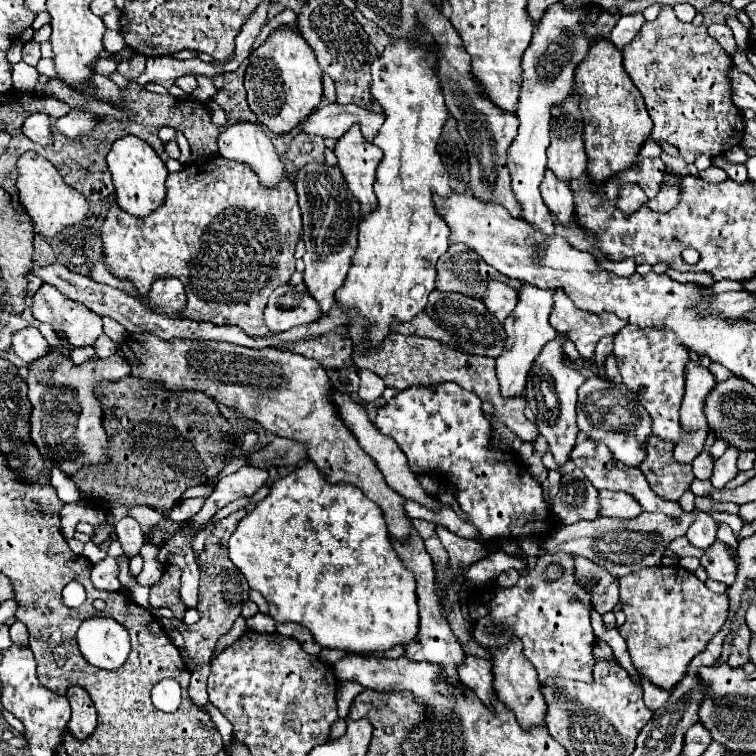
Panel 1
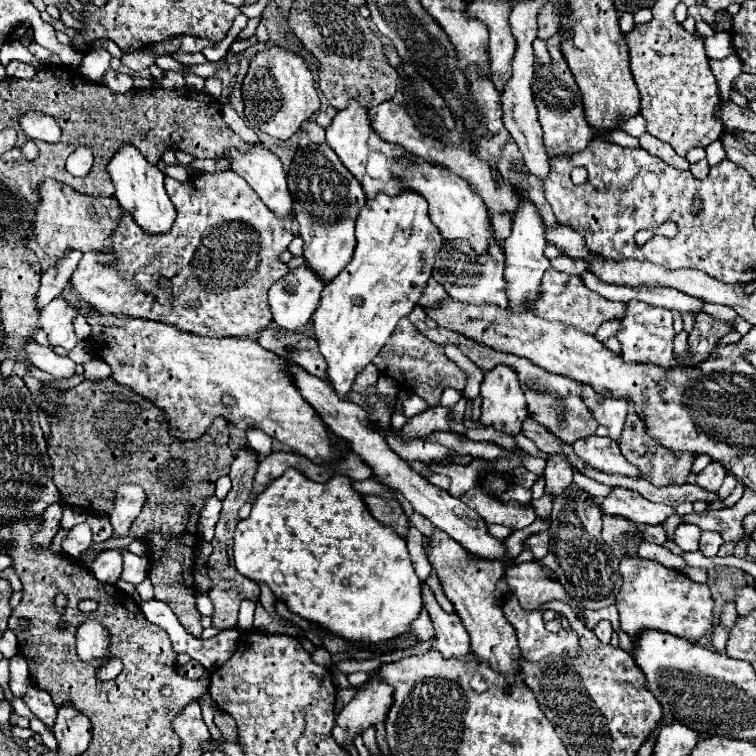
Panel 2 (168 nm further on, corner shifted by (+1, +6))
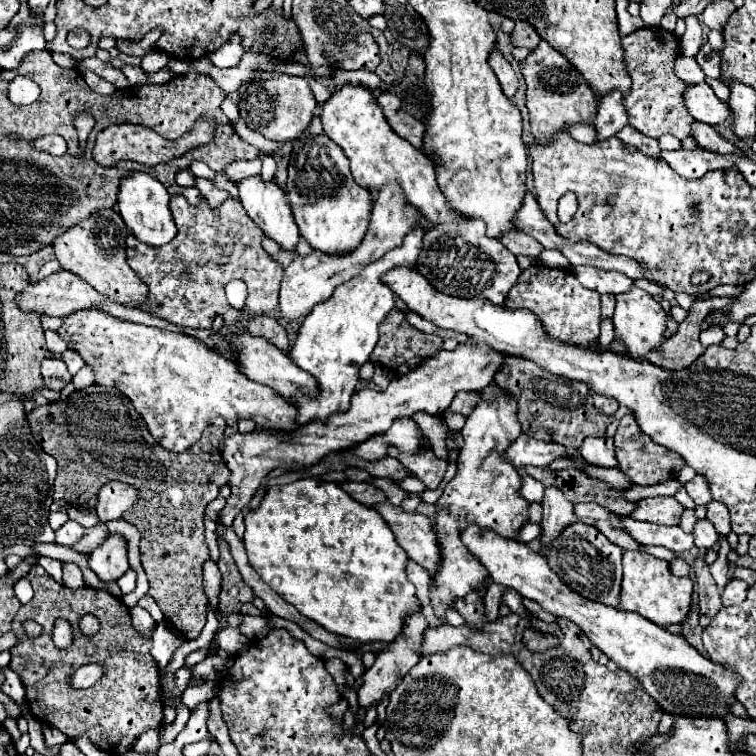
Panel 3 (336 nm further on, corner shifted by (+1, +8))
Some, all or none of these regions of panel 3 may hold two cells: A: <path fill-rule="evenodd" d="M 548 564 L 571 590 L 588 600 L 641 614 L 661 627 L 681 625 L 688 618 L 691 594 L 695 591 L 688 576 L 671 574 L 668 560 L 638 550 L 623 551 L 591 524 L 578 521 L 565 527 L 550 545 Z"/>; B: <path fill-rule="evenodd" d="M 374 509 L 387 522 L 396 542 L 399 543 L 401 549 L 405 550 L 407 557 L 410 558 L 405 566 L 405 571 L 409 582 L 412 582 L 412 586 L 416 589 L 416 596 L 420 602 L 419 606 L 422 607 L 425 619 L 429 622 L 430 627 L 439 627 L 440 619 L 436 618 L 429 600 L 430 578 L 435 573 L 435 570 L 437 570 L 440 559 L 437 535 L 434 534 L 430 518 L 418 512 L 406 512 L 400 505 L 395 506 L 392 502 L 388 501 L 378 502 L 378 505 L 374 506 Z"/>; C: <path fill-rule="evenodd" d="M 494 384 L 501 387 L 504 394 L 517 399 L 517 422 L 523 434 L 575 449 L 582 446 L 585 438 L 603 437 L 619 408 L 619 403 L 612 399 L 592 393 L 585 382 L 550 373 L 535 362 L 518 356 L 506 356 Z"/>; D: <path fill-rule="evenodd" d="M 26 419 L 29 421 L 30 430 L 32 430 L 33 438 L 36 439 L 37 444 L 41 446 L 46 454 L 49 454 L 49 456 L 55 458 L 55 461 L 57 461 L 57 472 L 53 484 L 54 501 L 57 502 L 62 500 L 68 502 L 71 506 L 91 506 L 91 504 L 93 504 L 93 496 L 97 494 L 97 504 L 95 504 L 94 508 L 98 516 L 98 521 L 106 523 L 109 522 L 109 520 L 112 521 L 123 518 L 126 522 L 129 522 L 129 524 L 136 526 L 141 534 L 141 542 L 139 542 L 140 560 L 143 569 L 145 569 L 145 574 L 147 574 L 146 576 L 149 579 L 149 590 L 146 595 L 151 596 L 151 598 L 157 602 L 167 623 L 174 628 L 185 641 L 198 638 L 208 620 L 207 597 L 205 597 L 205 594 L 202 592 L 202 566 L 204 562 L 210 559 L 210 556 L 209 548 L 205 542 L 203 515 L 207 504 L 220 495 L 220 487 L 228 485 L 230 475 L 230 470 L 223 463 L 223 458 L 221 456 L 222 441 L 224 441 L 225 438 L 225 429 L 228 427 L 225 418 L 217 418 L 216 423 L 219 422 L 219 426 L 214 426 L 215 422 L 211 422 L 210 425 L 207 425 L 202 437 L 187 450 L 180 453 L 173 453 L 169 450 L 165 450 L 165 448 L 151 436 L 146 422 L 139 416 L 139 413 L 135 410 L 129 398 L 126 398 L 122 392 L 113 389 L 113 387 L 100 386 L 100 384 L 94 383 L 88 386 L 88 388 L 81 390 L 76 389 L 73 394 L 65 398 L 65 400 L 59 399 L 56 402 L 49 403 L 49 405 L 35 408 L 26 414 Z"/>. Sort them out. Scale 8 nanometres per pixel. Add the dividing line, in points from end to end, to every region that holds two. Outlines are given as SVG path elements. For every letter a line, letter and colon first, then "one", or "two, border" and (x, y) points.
A: two, border (623, 551), (621, 556), (621, 582), (618, 607)
B: two, border (409, 559), (417, 561), (431, 575)
C: two, border (591, 392), (589, 395), (592, 398), (593, 404), (601, 412), (612, 415)
D: two, border (97, 493), (107, 481), (118, 480), (129, 484), (137, 493), (136, 500), (122, 517)

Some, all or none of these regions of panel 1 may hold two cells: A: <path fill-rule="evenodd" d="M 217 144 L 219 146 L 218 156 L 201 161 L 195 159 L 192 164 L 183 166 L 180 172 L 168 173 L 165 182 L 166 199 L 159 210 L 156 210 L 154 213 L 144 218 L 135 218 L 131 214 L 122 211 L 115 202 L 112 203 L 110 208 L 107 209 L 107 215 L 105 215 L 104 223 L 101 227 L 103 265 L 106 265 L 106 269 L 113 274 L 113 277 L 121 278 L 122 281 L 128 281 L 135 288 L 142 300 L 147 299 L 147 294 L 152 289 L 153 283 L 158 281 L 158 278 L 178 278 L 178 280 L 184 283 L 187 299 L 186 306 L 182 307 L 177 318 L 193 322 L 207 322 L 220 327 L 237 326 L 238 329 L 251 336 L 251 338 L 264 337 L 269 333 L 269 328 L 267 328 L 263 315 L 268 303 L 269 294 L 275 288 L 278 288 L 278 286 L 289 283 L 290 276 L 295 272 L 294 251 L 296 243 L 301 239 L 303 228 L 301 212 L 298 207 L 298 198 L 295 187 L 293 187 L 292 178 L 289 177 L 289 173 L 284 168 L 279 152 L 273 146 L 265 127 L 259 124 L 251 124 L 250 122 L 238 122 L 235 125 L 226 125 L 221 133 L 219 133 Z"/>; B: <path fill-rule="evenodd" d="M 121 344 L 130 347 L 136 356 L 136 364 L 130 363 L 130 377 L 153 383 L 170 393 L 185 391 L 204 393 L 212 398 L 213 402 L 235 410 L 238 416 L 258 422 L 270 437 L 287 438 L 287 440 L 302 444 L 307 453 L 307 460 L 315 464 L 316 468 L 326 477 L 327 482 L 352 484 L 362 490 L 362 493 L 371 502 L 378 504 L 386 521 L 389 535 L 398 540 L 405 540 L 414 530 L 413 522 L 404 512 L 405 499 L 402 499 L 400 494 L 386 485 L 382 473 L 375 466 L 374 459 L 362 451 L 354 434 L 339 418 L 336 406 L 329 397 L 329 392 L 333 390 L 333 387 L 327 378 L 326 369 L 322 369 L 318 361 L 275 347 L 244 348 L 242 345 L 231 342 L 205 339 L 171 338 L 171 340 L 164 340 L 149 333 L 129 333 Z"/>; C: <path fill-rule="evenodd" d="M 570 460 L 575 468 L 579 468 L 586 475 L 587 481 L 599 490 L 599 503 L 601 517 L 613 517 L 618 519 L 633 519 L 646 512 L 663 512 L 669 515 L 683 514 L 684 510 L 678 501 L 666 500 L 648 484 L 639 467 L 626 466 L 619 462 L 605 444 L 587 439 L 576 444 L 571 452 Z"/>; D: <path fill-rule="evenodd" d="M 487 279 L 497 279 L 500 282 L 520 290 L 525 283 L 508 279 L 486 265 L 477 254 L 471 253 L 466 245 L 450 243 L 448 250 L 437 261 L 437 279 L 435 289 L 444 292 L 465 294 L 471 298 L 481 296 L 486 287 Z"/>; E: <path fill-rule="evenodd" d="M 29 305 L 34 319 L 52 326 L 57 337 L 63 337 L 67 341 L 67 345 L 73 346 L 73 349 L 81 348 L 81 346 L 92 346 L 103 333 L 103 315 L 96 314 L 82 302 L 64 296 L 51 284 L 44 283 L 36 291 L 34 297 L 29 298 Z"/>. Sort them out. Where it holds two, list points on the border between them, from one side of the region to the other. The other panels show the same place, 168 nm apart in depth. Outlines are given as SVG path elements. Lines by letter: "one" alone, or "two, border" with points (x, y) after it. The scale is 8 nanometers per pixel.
A: two, border (219, 155), (244, 164), (264, 188), (274, 188), (289, 178)
B: one
C: two, border (599, 491), (601, 489), (626, 491), (644, 510)
D: one
E: one

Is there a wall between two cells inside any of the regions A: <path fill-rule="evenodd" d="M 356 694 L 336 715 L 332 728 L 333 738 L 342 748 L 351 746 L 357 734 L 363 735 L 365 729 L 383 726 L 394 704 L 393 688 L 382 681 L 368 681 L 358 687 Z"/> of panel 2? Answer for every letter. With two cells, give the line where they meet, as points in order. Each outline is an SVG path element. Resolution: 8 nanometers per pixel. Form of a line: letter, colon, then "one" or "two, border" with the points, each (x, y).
A: one

